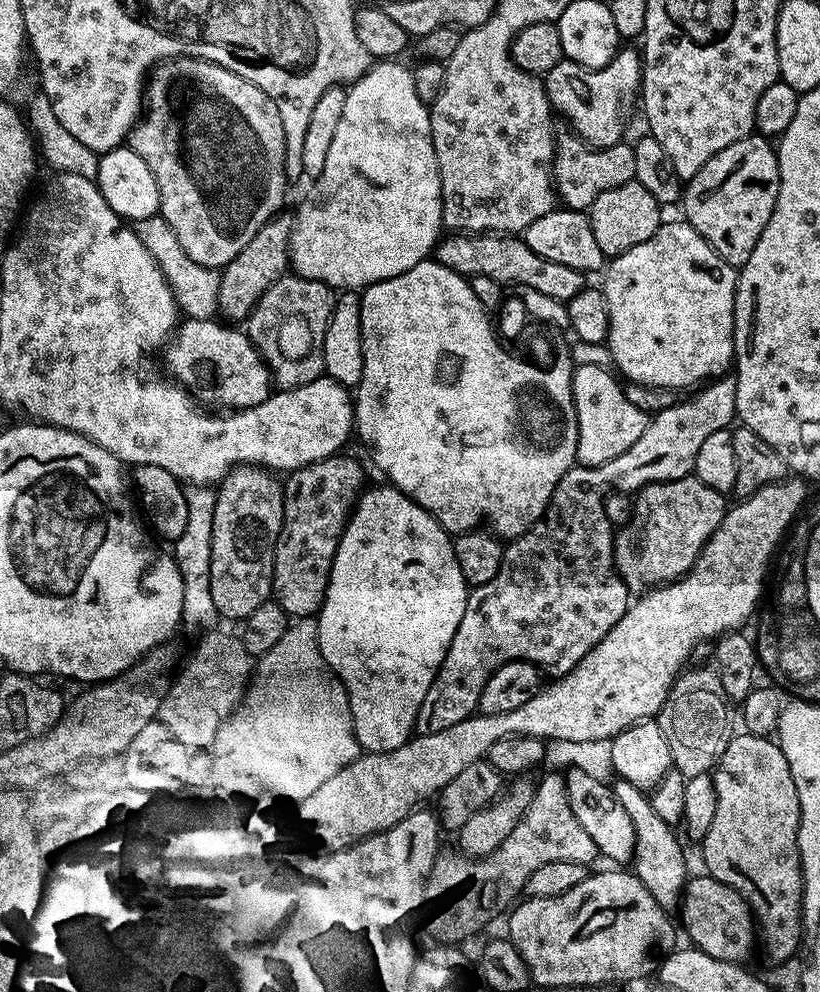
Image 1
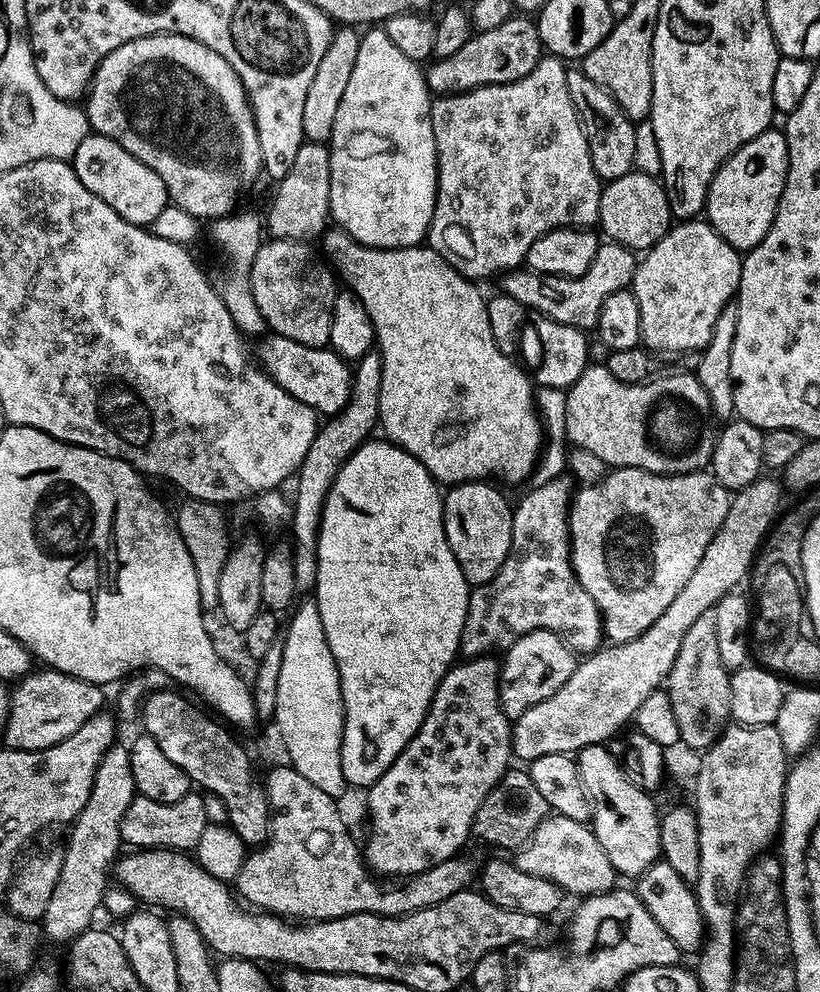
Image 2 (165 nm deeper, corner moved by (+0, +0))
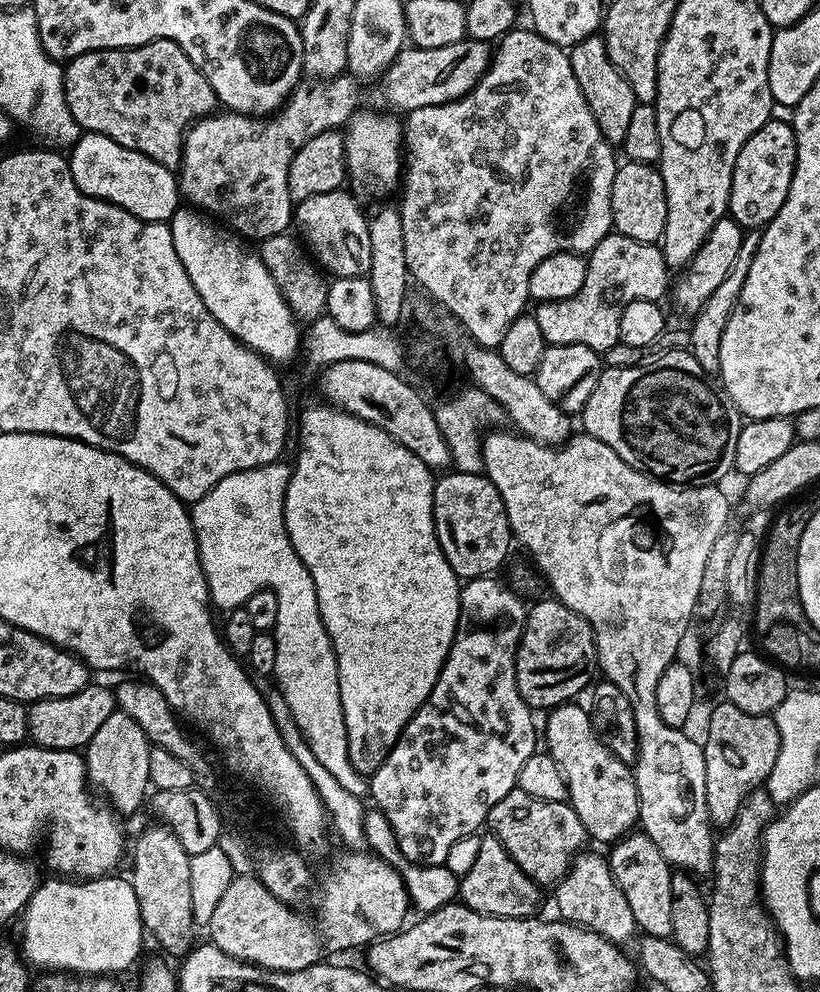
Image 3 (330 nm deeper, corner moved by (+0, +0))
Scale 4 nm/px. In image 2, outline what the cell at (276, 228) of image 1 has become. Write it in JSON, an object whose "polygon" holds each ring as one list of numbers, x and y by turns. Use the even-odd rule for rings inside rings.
{"polygon":[[306,142,294,157,294,166,286,178,275,185,272,205,266,211,266,232,277,240,316,242,323,237,330,224,330,154,328,144]]}

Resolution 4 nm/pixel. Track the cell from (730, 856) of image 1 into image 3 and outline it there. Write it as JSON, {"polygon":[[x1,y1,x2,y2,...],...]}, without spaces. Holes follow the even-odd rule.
{"polygon":[[721,702,708,716,708,737,702,747,706,758,706,806,708,819,716,826,727,826,738,814,742,802,753,788,767,781,778,758,780,735,771,715,746,714,738,706]]}

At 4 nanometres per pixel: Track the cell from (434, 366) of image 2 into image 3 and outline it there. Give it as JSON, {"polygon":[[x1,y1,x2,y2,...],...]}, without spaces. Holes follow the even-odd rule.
{"polygon":[[348,190,314,194,314,198,299,201,294,208,294,224,297,229,300,227,299,239,325,273,333,277,368,275,371,256,368,216,360,213]]}

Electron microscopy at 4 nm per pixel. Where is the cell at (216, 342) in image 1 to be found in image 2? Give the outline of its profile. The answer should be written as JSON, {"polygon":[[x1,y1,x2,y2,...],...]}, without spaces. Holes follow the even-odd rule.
{"polygon":[[267,335,256,353,259,363,272,380,291,397,310,406,321,417,329,418,342,411,352,393,352,368,349,361,333,352,331,347,314,348,303,346,285,336]]}

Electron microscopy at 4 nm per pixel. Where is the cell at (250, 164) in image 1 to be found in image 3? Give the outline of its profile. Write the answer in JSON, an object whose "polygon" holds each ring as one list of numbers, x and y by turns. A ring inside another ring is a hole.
{"polygon":[[151,40,137,48,103,48,87,52,67,61,63,74,66,104,84,132,106,134,106,138,114,138,118,146,138,150,146,154,146,158,154,158,154,162,173,170,180,166,184,133,195,121,213,115,218,108,210,82,206,82,198,66,190,62,187,54,173,40]]}

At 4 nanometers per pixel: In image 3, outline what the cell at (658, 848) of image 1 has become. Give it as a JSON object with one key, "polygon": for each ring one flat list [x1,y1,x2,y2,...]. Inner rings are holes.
{"polygon":[[569,702,559,704,547,713,548,721,542,724,542,740,548,743,546,752,552,756,552,763,559,768,568,788,567,799,572,809,578,814,585,833,596,840,601,840,605,846,611,846,624,839,637,827,640,818,640,803,633,769,624,764,601,742,592,725,592,718,587,707,579,708,579,703]]}

